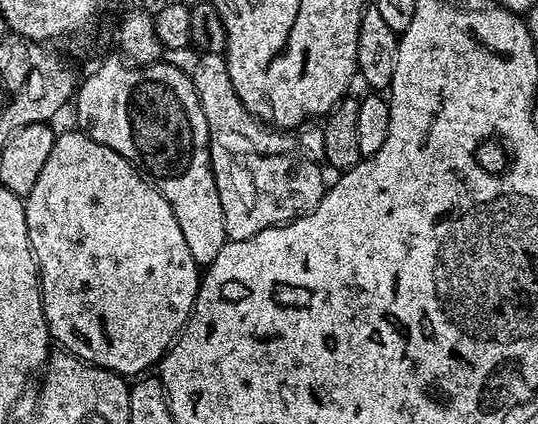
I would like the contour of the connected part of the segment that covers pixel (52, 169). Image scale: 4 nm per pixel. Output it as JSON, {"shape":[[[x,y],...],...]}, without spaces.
{"shape":[[[71,129],[69,133],[61,132],[54,138],[51,153],[47,157],[42,174],[35,181],[35,186],[24,198],[25,214],[27,215],[27,235],[31,239],[31,247],[37,256],[37,272],[41,275],[41,302],[45,312],[45,322],[49,325],[49,335],[57,341],[62,350],[88,365],[98,365],[119,373],[126,379],[136,378],[158,364],[161,358],[169,352],[169,346],[177,340],[178,333],[184,329],[193,310],[197,298],[199,284],[199,267],[187,242],[183,240],[183,230],[179,228],[179,219],[175,219],[175,211],[171,211],[171,203],[163,199],[156,186],[129,160],[123,159],[118,152],[112,151],[103,144],[96,143],[83,131]]]}

